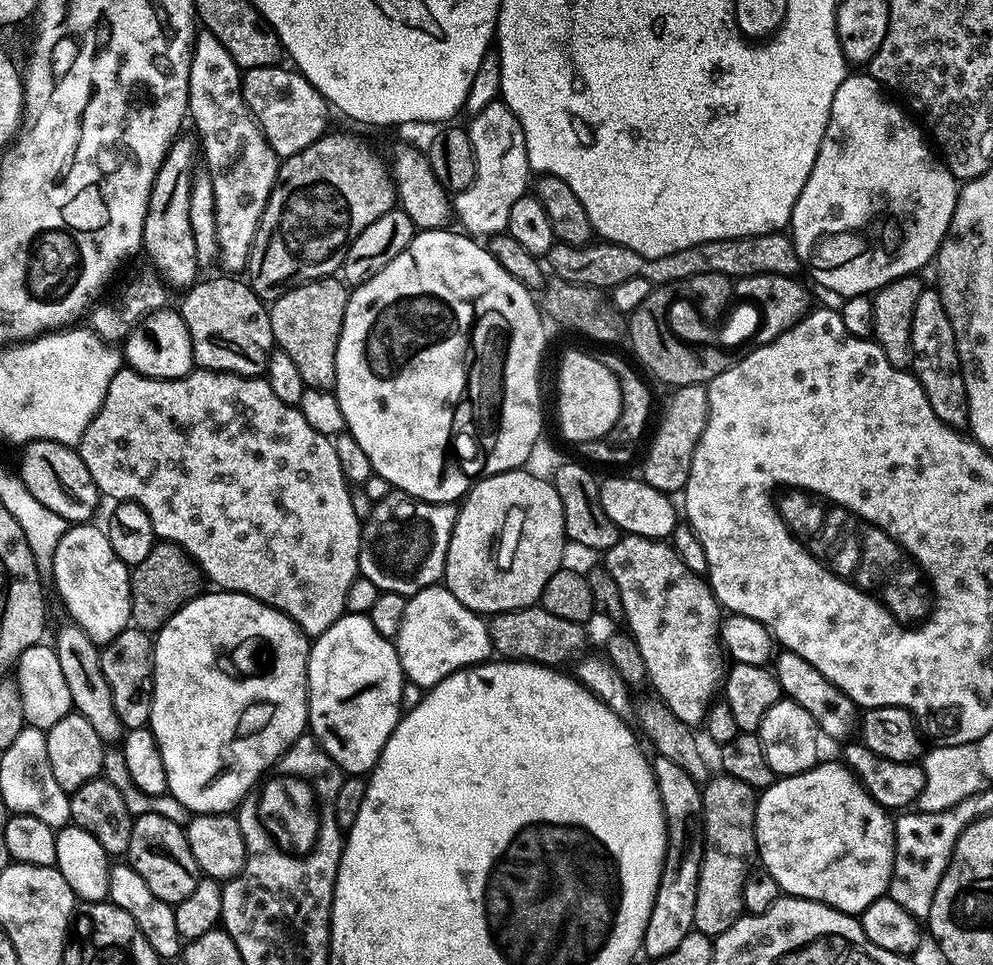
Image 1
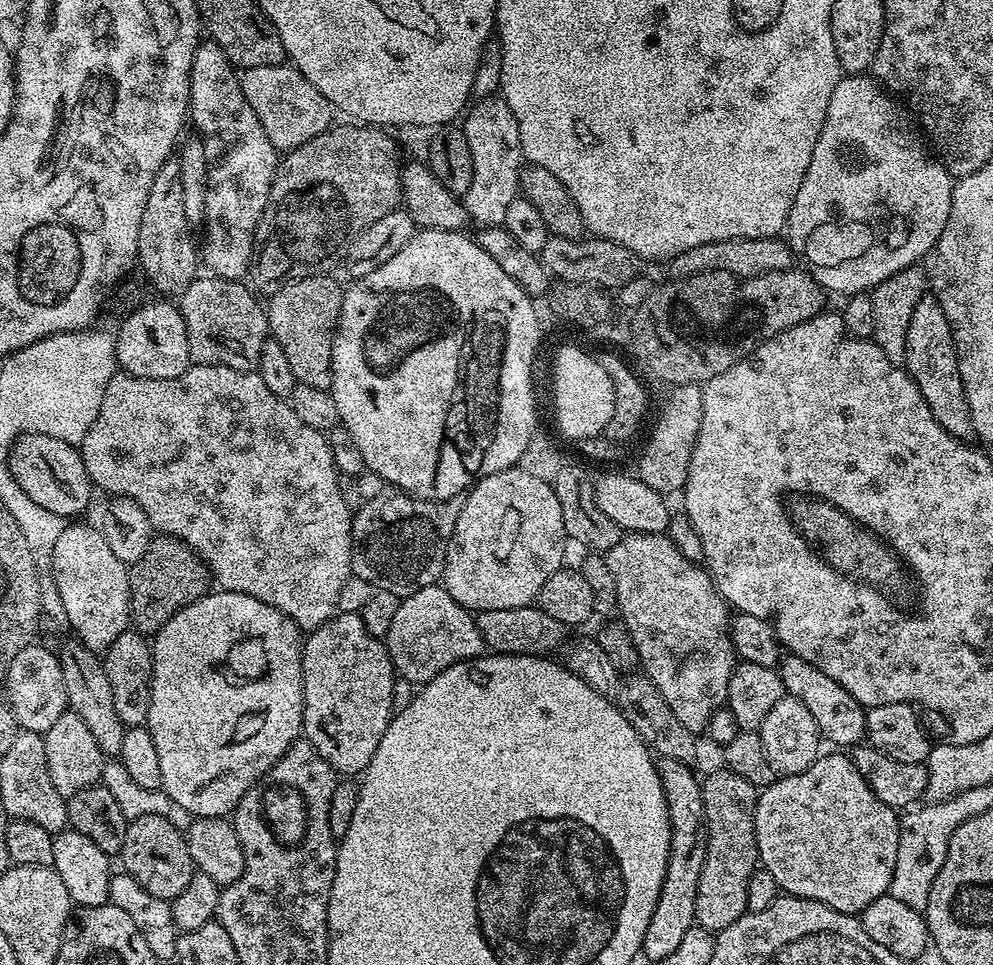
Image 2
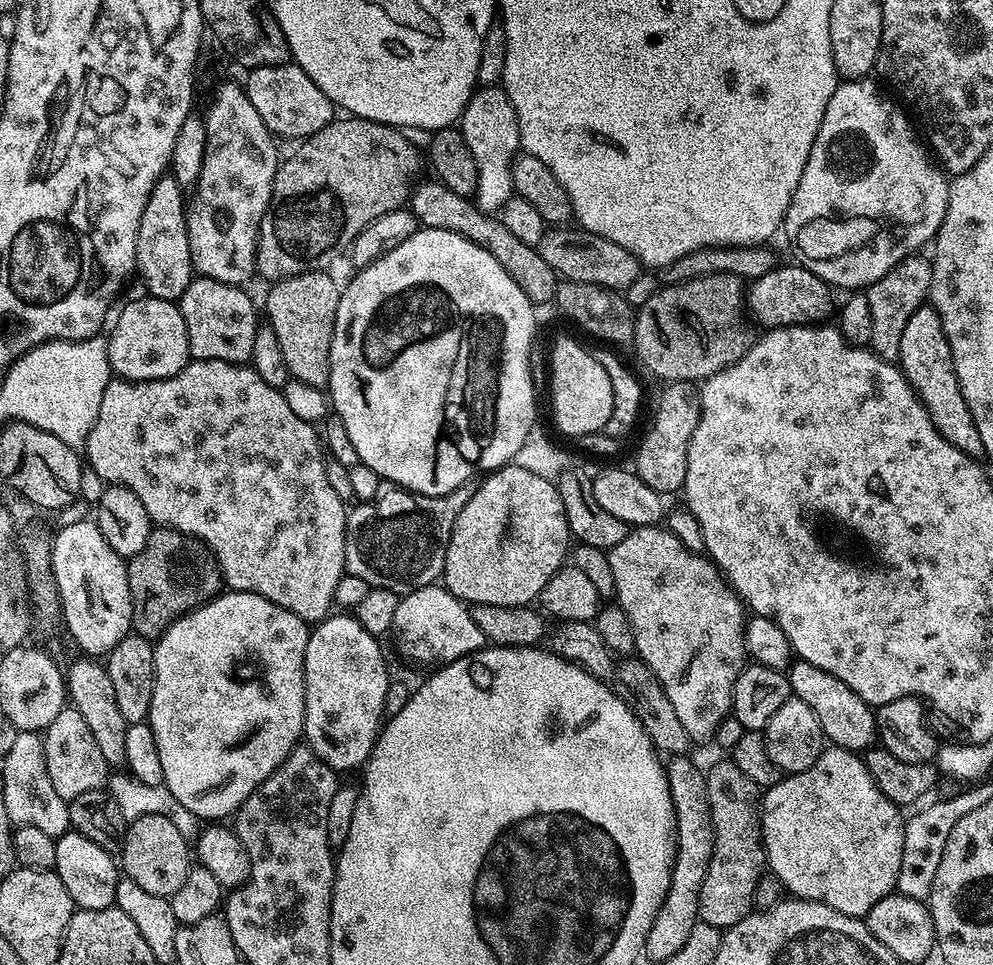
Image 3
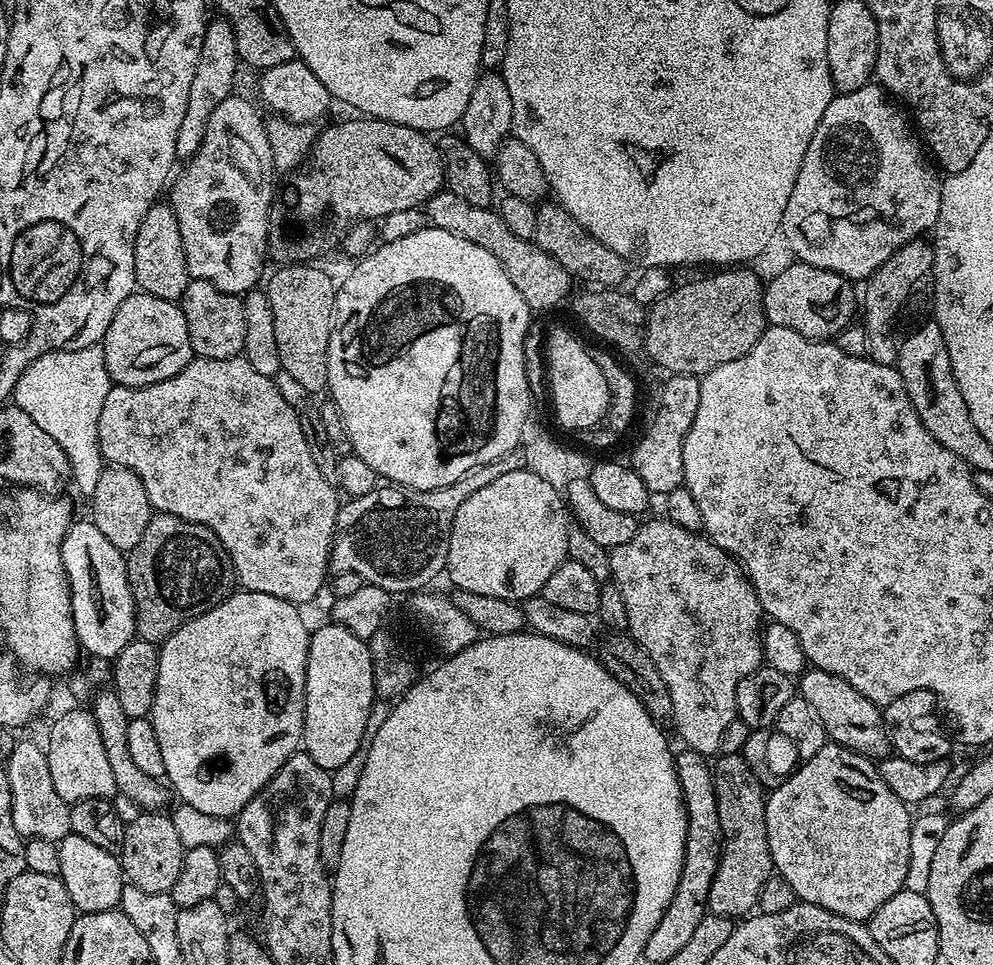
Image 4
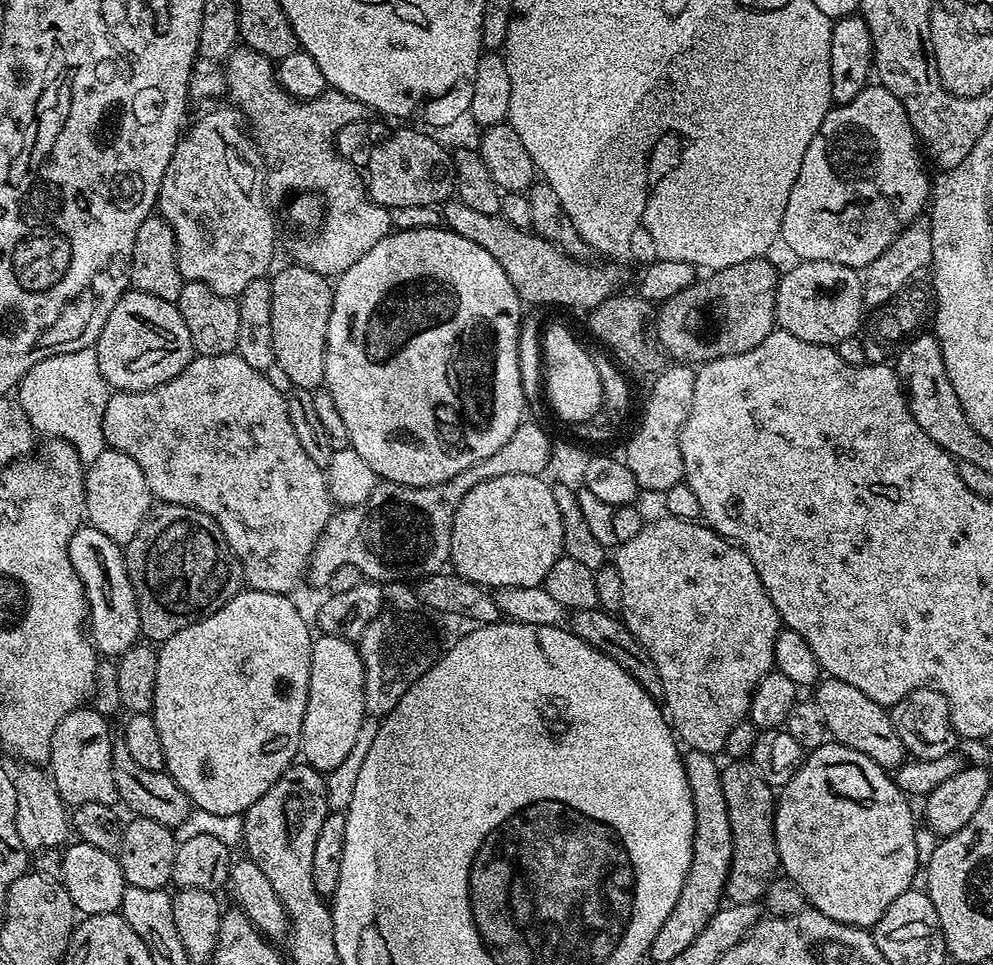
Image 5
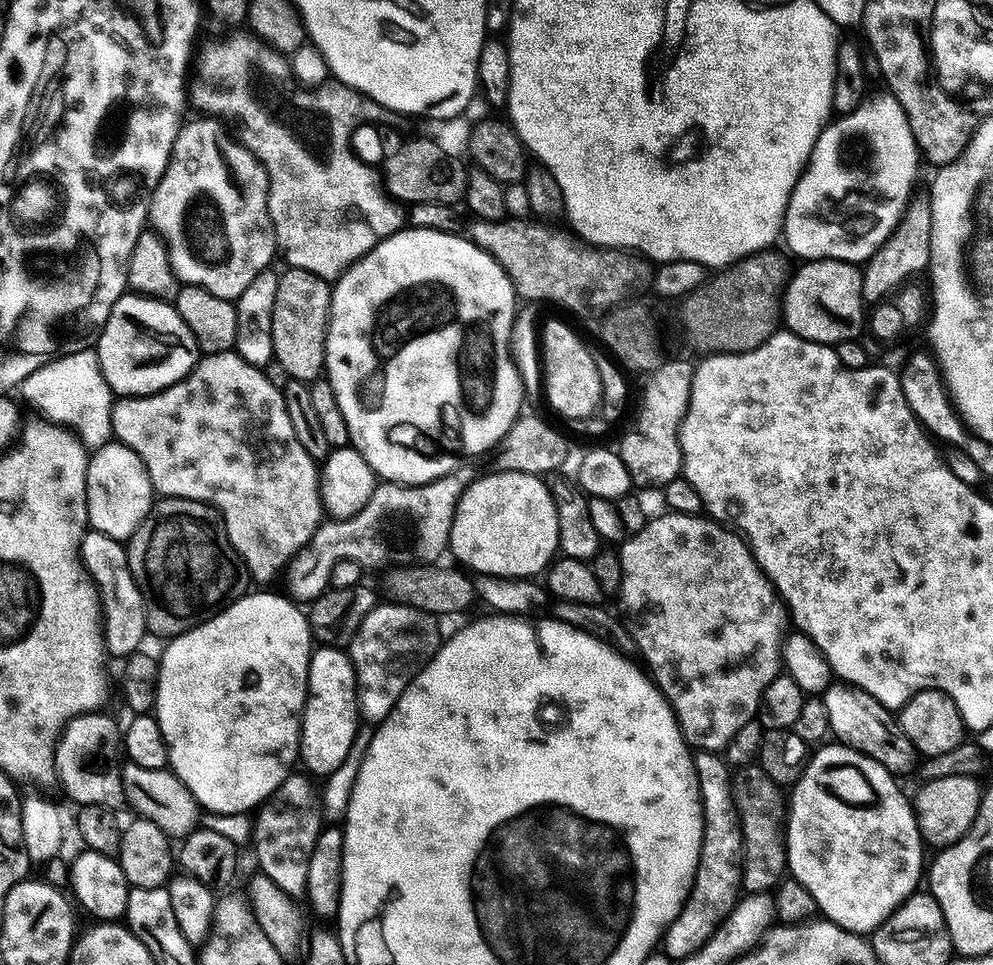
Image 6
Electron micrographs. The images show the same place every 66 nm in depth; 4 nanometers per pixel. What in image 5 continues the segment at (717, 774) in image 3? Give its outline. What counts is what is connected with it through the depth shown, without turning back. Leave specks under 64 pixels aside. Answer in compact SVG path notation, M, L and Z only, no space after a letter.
M747 759L733 760L720 769L722 794L730 814L732 831L732 869L728 875L726 896L734 904L763 901L765 892L781 871L776 845L776 801L774 790Z

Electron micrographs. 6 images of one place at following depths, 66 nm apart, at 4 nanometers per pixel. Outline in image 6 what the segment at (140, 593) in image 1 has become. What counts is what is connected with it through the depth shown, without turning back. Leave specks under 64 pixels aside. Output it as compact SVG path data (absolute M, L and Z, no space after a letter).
M177 496L157 499L126 542L126 551L130 574L144 599L151 635L181 636L214 618L250 588L248 566L234 550L221 513L201 500Z

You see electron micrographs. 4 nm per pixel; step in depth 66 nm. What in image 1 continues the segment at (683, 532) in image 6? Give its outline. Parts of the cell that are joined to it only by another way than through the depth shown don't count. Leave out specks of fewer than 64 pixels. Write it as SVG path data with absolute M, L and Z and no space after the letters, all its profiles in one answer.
M621 535L619 542L613 548L608 549L606 555L603 557L602 564L614 578L614 582L618 582L618 594L622 594L623 623L626 625L630 635L635 638L638 650L642 650L642 662L646 662L646 674L648 675L647 683L650 685L650 688L652 684L653 690L660 695L657 696L659 703L672 711L677 719L687 726L699 725L704 717L707 716L710 701L713 699L711 696L715 690L717 693L718 685L722 680L722 668L720 672L720 656L722 660L722 652L718 647L718 627L722 619L722 609L716 603L712 589L708 587L707 579L695 576L693 572L686 570L686 562L682 562L682 558L678 558L678 554L672 549L671 543L664 540L647 540L645 536Z

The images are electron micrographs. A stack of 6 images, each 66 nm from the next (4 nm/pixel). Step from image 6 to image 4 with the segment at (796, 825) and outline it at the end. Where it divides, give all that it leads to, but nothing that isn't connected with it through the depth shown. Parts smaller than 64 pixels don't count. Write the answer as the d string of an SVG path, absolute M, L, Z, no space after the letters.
M831 742L824 744L822 750L818 750L818 754L814 754L809 760L803 761L788 779L775 785L767 793L766 834L770 842L772 867L782 879L790 884L803 903L819 904L820 907L847 920L867 922L878 910L878 906L882 906L882 902L894 898L894 894L898 894L904 888L906 866L910 866L910 826L914 819L913 813L908 812L911 812L909 805L903 804L898 798L898 794L894 794L894 790L890 790L890 786L886 786L886 782L882 782L880 769L873 761L866 756L859 756L857 752L852 752L849 748L843 748L841 744Z

